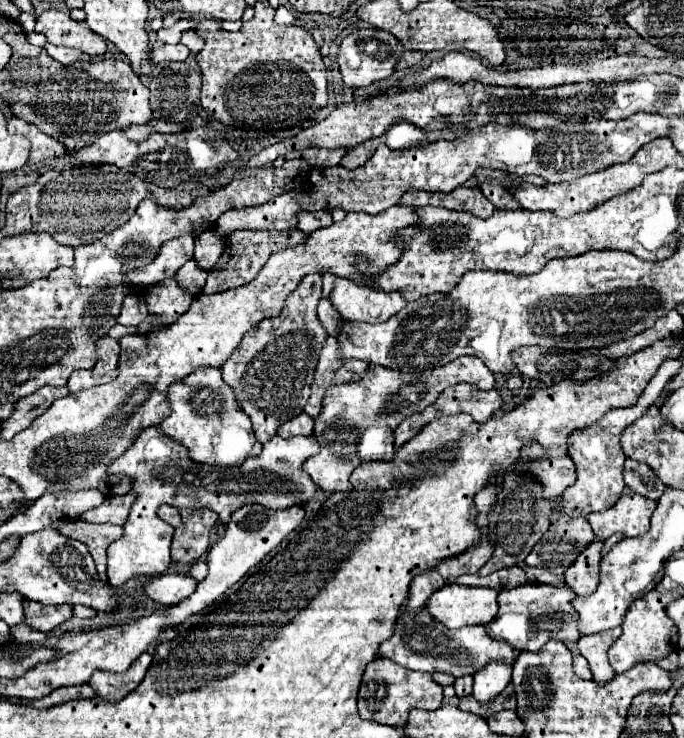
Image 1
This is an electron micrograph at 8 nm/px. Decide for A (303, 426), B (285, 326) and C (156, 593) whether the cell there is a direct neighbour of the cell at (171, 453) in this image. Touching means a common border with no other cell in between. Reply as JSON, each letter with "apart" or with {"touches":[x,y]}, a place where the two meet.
{"A":{"touches":[293,436]},"B":{"touches":[270,438]},"C":{"touches":[156,575]}}

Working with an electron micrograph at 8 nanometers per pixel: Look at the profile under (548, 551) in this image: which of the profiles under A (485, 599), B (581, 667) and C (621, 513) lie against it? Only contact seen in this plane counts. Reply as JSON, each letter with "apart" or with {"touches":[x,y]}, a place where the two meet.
{"A":"apart","B":"apart","C":{"touches":[590,526]}}

